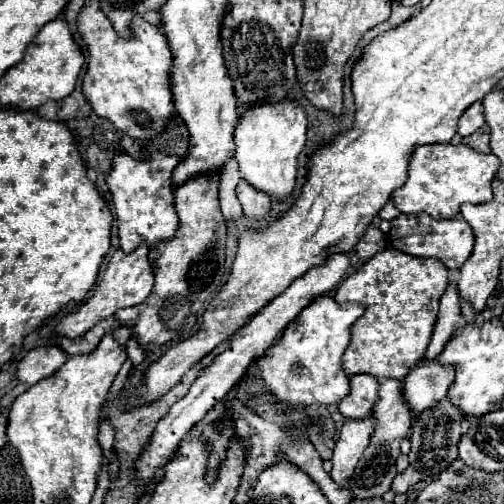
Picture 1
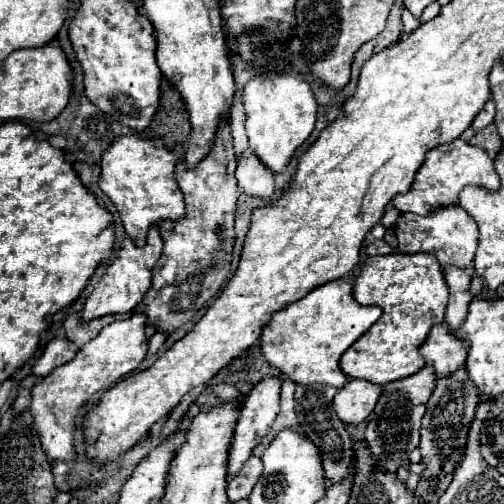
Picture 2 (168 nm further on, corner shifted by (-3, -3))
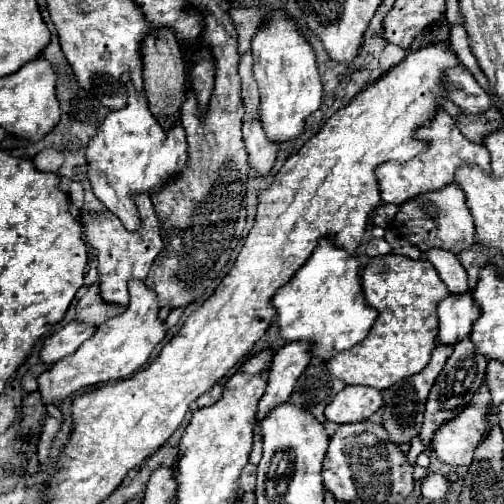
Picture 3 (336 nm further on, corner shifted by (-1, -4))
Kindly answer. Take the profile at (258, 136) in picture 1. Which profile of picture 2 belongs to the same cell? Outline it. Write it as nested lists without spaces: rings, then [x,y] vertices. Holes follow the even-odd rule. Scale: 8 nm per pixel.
[[[276,73],[252,77],[242,87],[242,105],[246,113],[248,147],[274,175],[282,173],[294,151],[310,137],[316,121],[316,99],[310,85],[296,73]]]

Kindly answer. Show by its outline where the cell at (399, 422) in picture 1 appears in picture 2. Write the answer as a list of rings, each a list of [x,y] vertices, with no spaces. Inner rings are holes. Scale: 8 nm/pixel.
[[[424,367],[416,375],[392,381],[382,385],[382,395],[376,403],[376,409],[370,415],[370,421],[364,431],[366,447],[374,459],[374,467],[382,469],[384,473],[394,475],[402,463],[408,461],[410,451],[418,447],[420,441],[420,419],[426,411],[426,403],[434,391],[436,381],[432,379],[432,371]]]

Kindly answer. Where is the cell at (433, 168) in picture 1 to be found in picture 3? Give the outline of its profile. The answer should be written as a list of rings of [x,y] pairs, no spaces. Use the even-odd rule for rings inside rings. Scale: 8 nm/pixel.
[[[438,108],[434,118],[414,132],[414,138],[428,144],[428,148],[422,154],[418,154],[416,158],[412,158],[404,164],[402,162],[386,162],[376,168],[376,180],[378,180],[380,196],[384,202],[402,206],[406,200],[410,200],[422,192],[444,188],[446,184],[454,182],[456,168],[462,162],[472,162],[472,164],[480,166],[482,170],[488,170],[488,166],[490,166],[490,162],[488,162],[490,156],[488,156],[486,146],[470,142],[466,136],[462,136],[456,122],[444,108]]]

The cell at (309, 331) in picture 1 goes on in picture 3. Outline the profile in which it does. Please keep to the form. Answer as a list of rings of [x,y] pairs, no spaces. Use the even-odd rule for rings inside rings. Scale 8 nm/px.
[[[322,238],[308,262],[272,298],[284,342],[314,342],[312,356],[322,362],[334,356],[334,352],[348,350],[362,342],[376,320],[376,310],[362,294],[358,270],[360,262],[356,260],[356,254]]]

